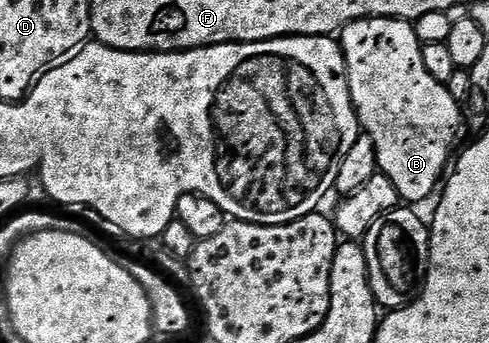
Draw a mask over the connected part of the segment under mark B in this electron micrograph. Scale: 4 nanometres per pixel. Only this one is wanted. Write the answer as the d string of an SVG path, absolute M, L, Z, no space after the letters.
M365 17L364 20L353 21L352 24L346 25L340 30L340 44L346 60L346 74L348 75L350 98L354 104L354 114L358 116L361 132L370 137L376 147L381 176L392 179L392 187L396 187L399 198L403 202L414 203L410 201L426 201L430 196L433 198L439 192L440 186L447 176L448 166L455 156L455 154L453 155L454 144L458 141L458 132L464 129L463 106L449 94L447 86L441 85L436 79L432 79L432 75L428 75L428 67L424 67L423 44L420 40L419 30L411 22L398 21L394 17Z

